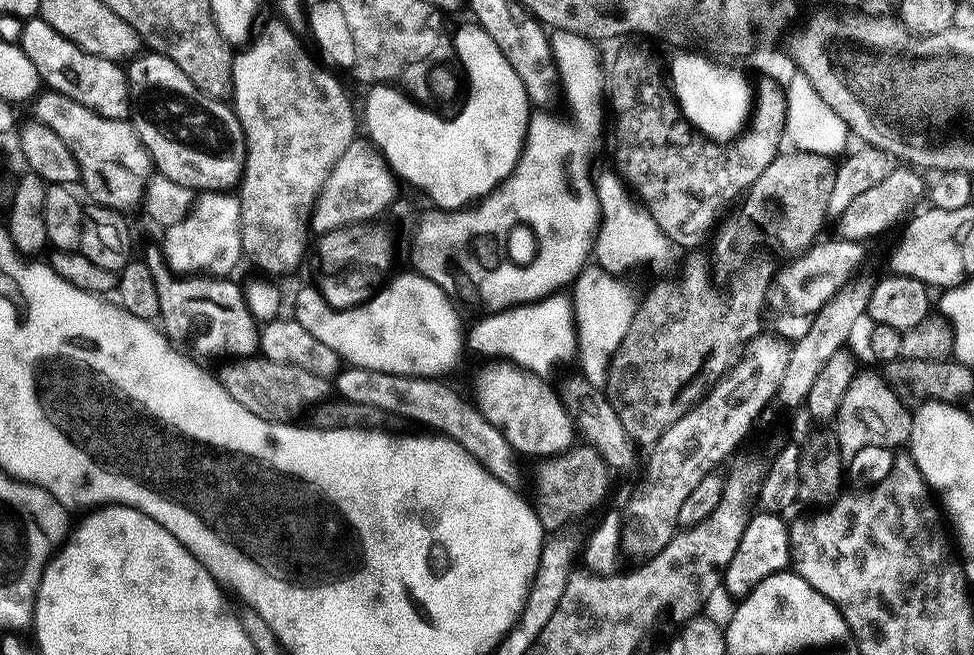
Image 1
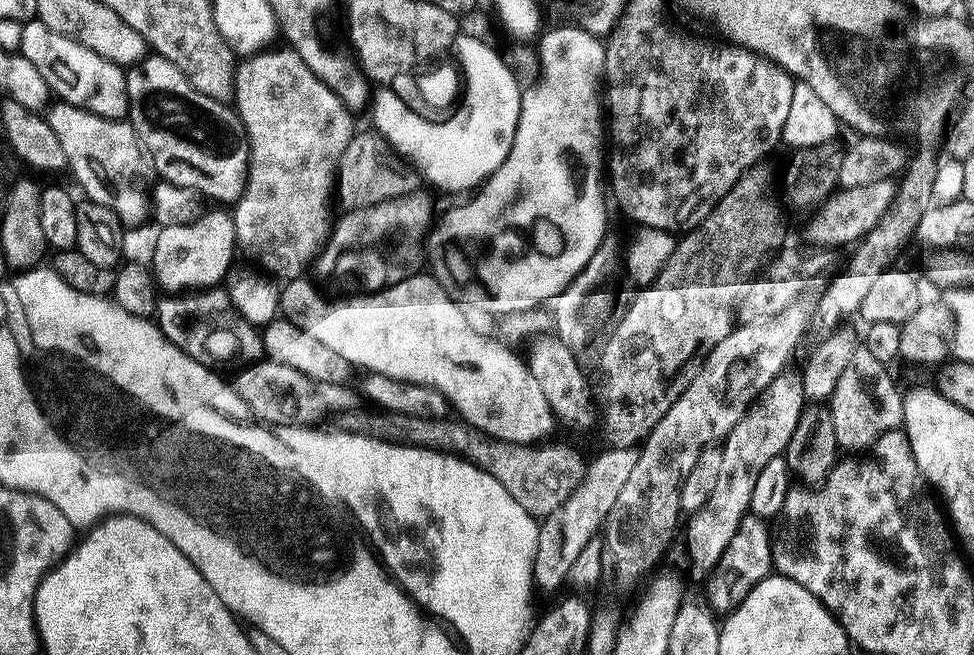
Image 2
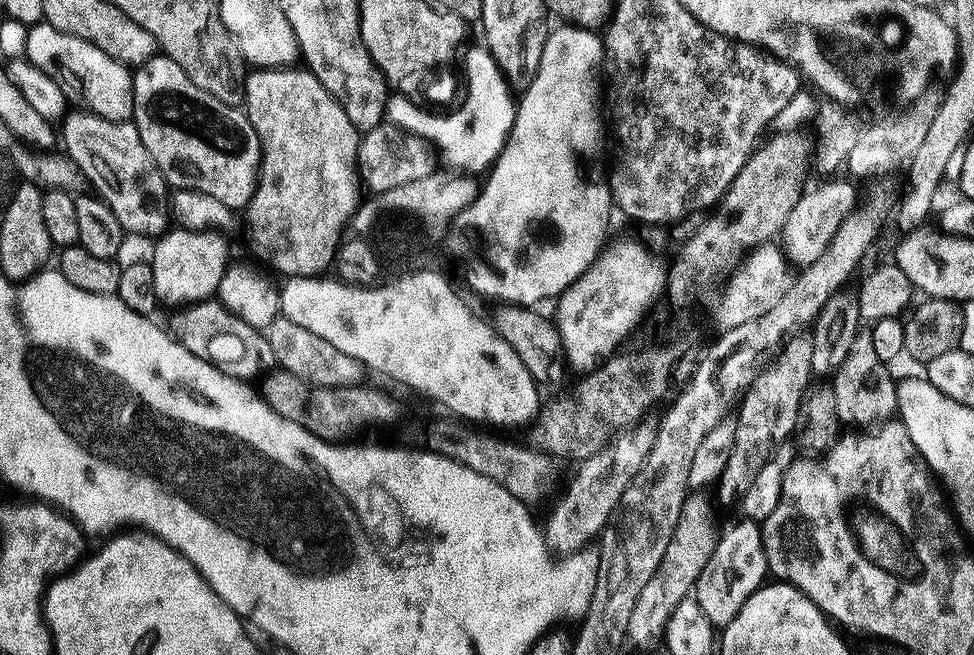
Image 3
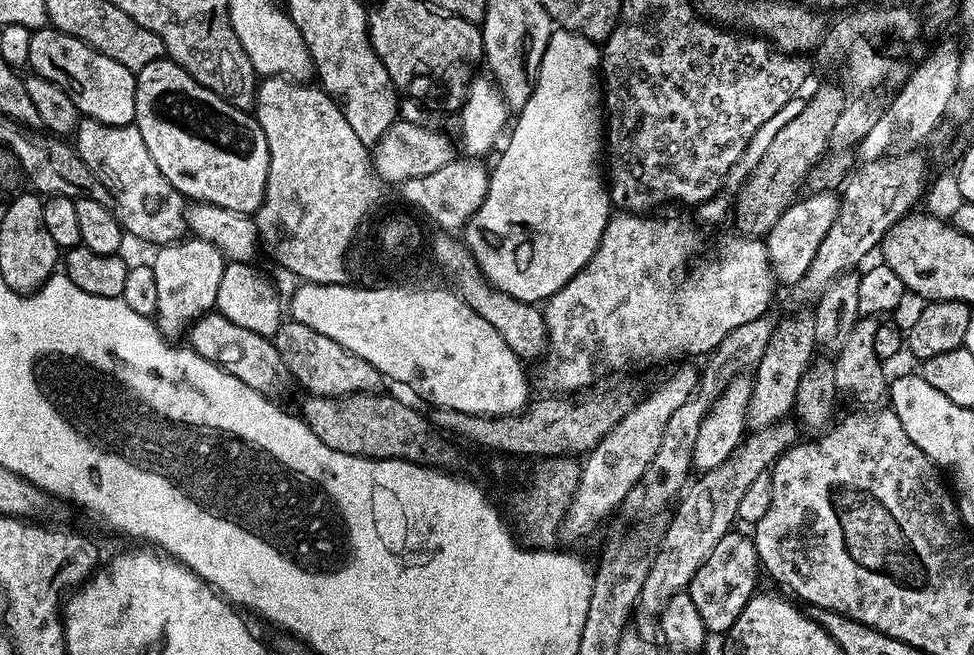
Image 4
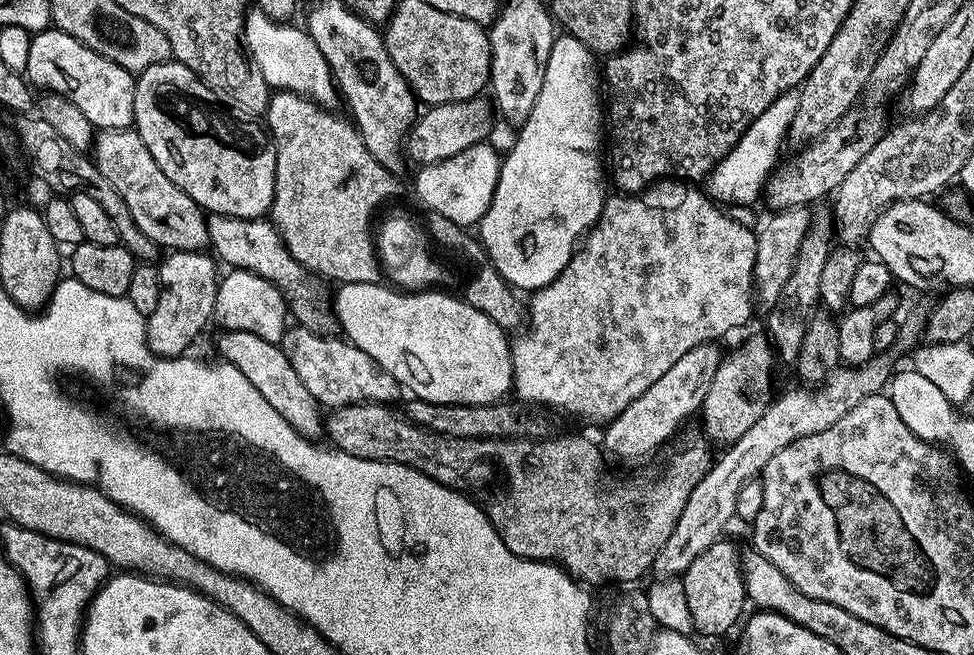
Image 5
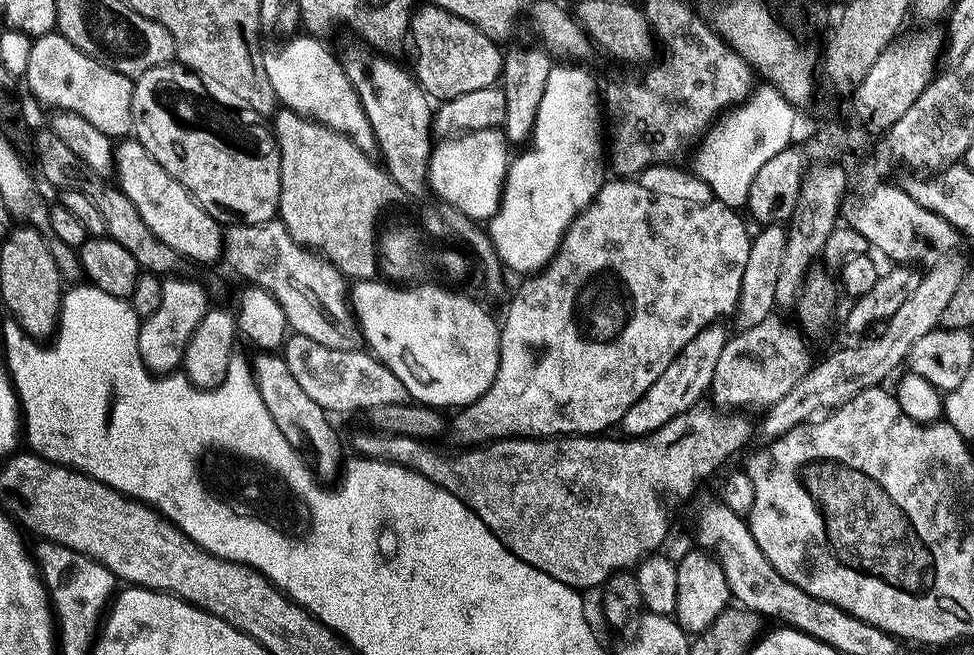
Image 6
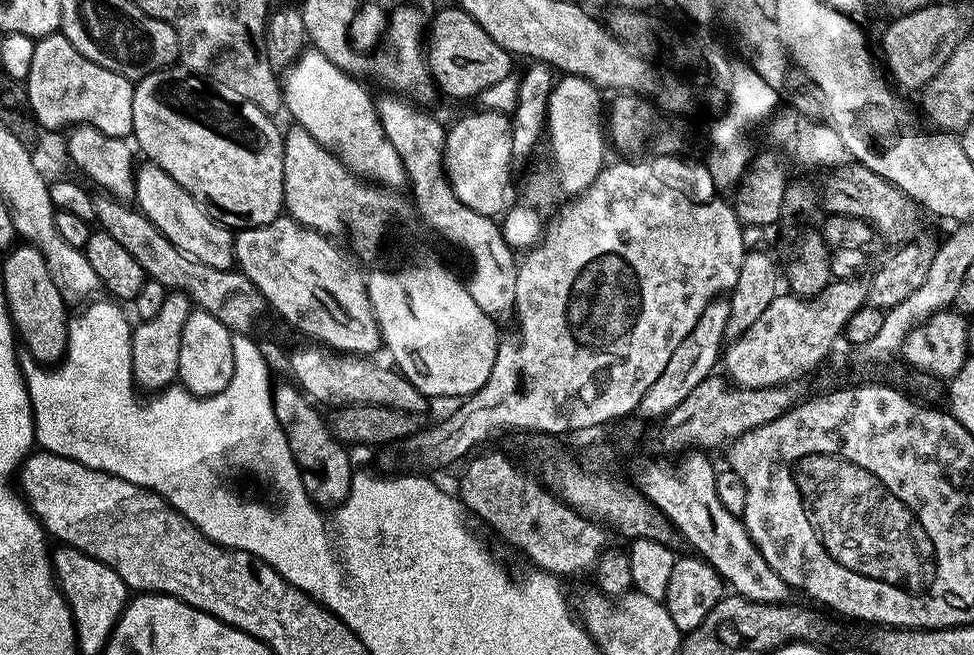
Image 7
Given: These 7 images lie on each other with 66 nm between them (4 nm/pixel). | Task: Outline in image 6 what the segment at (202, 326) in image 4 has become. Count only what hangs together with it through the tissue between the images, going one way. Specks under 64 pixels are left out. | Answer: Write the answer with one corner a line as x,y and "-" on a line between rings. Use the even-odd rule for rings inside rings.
260,352
257,360
251,361
252,377
256,379
258,390
262,394
262,402
266,402
266,410
270,410
270,418
286,434
286,442
294,446
294,450
304,457
313,473
321,481
328,482
341,471
340,436
332,429
329,413
324,411
314,398
306,398
306,390
298,386
294,374
290,374
290,366
286,366
283,355
276,352

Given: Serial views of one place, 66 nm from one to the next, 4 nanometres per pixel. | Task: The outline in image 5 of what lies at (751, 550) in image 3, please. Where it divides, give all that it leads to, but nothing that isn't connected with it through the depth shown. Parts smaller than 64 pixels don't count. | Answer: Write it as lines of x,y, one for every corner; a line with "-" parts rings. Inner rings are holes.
721,538
702,550
702,554
698,554
698,558
694,558
694,562
690,562
688,569
682,573
686,606
692,608
690,618
697,633
700,631
704,636
720,636
737,627
741,619
740,611
746,608
740,557
741,553
736,552
735,546
727,538

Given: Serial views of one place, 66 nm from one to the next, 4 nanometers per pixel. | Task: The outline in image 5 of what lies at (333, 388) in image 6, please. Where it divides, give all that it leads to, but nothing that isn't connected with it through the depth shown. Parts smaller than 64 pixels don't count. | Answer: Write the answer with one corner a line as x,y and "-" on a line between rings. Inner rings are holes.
289,326
284,330
284,337
279,346
294,366
294,374
302,378
306,390
314,394
317,404
331,410
347,404
386,404
391,405
402,393
402,386
384,369
362,350
349,342
332,334
312,332
303,326

